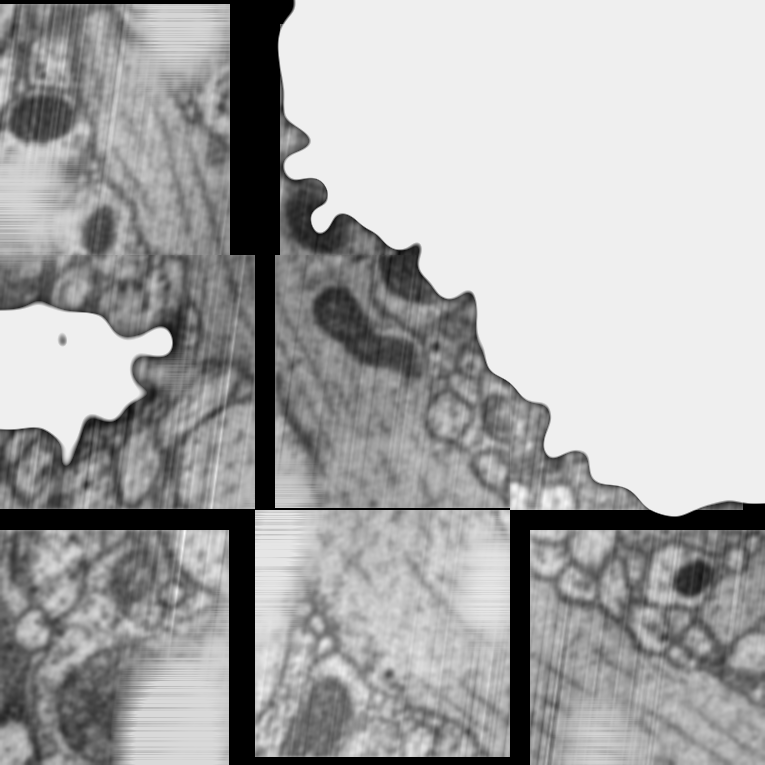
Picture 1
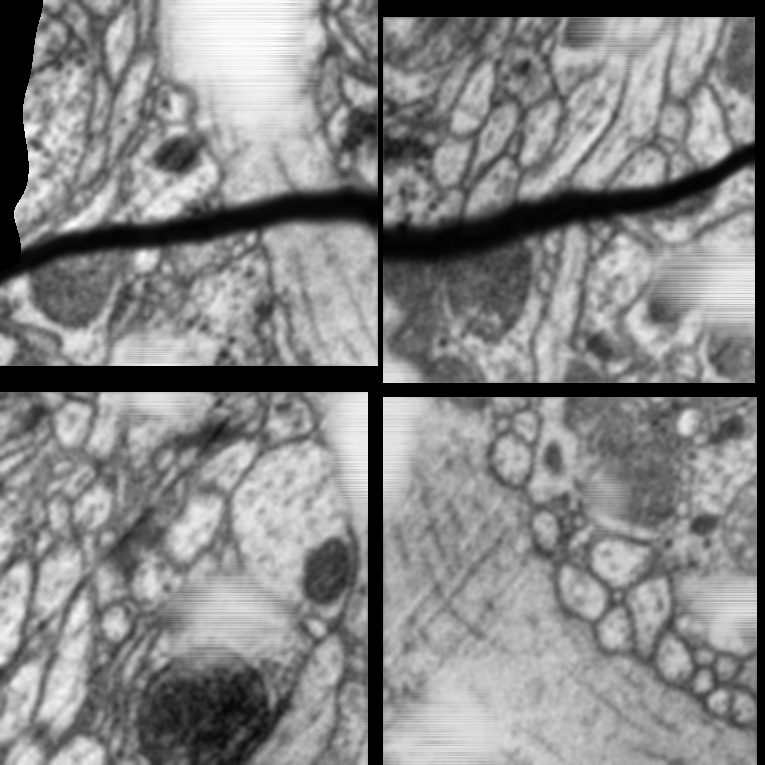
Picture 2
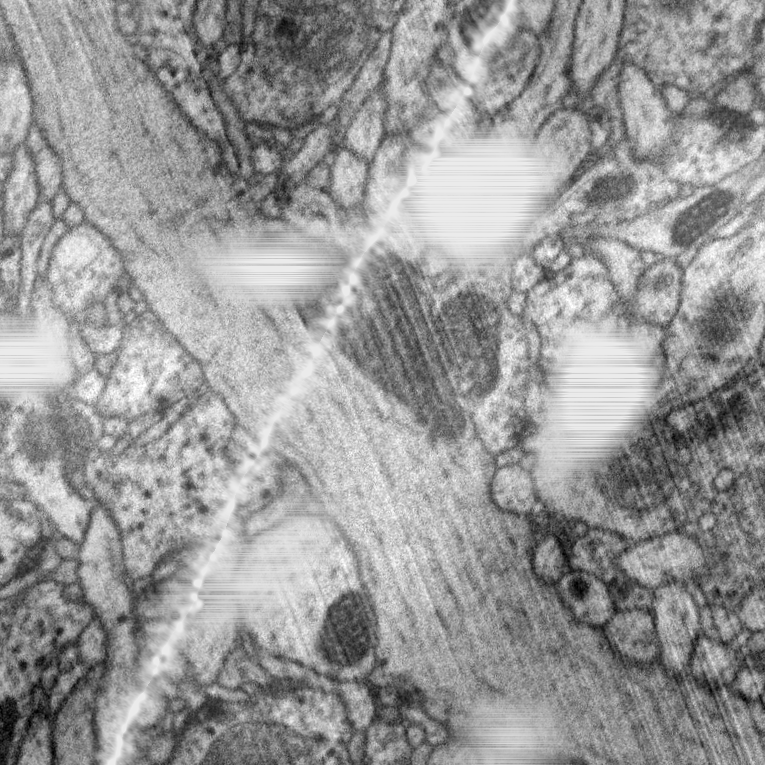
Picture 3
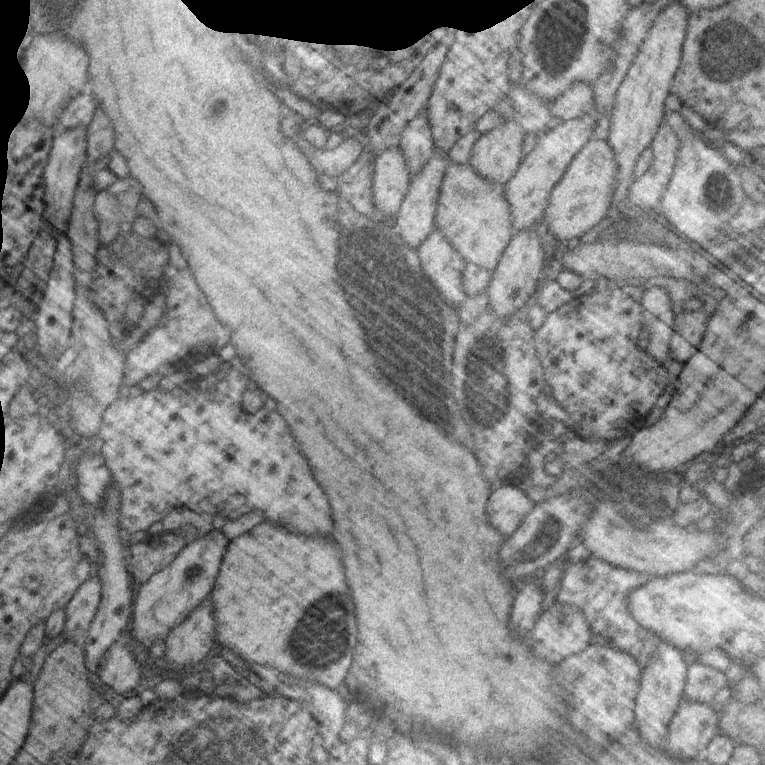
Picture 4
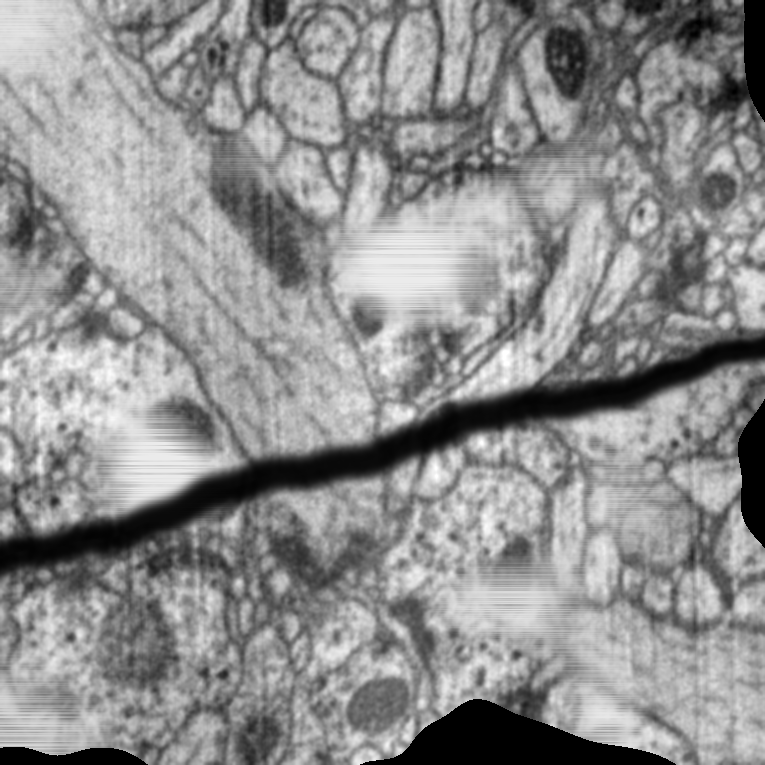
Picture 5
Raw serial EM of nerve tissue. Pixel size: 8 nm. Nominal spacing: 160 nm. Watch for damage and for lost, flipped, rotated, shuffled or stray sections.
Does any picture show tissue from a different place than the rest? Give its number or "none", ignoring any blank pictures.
none

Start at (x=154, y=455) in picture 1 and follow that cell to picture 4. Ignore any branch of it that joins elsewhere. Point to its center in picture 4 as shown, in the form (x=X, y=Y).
(x=188, y=646)

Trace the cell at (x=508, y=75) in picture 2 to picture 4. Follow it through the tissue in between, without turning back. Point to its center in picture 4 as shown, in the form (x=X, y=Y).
(x=534, y=115)

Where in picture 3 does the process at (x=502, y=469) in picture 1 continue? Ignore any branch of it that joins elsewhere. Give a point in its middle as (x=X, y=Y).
(x=548, y=560)

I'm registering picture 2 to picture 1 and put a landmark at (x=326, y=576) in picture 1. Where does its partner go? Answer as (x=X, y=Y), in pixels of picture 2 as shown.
(x=396, y=631)

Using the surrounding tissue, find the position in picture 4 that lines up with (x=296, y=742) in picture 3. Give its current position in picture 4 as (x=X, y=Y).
(x=264, y=732)

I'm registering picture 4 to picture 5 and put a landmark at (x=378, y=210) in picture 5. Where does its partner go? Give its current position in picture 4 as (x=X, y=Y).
(x=514, y=326)

